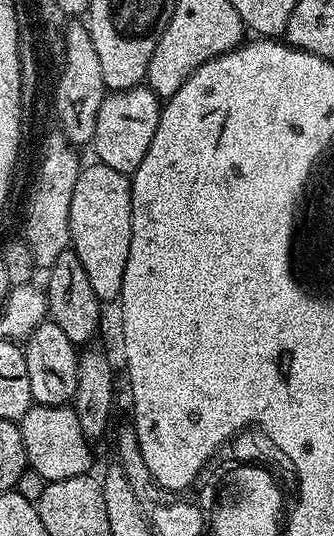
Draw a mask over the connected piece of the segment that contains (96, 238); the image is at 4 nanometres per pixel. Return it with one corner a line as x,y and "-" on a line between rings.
98,162
84,167
77,178
77,186
73,186
73,202
69,205
69,230
71,231
70,247
81,258
81,266
85,266
85,275
89,277
89,286
93,286
93,294
101,302
118,301
121,282
125,274
125,262
129,262
129,242
131,241
131,182
124,173
113,170
113,166
105,166

